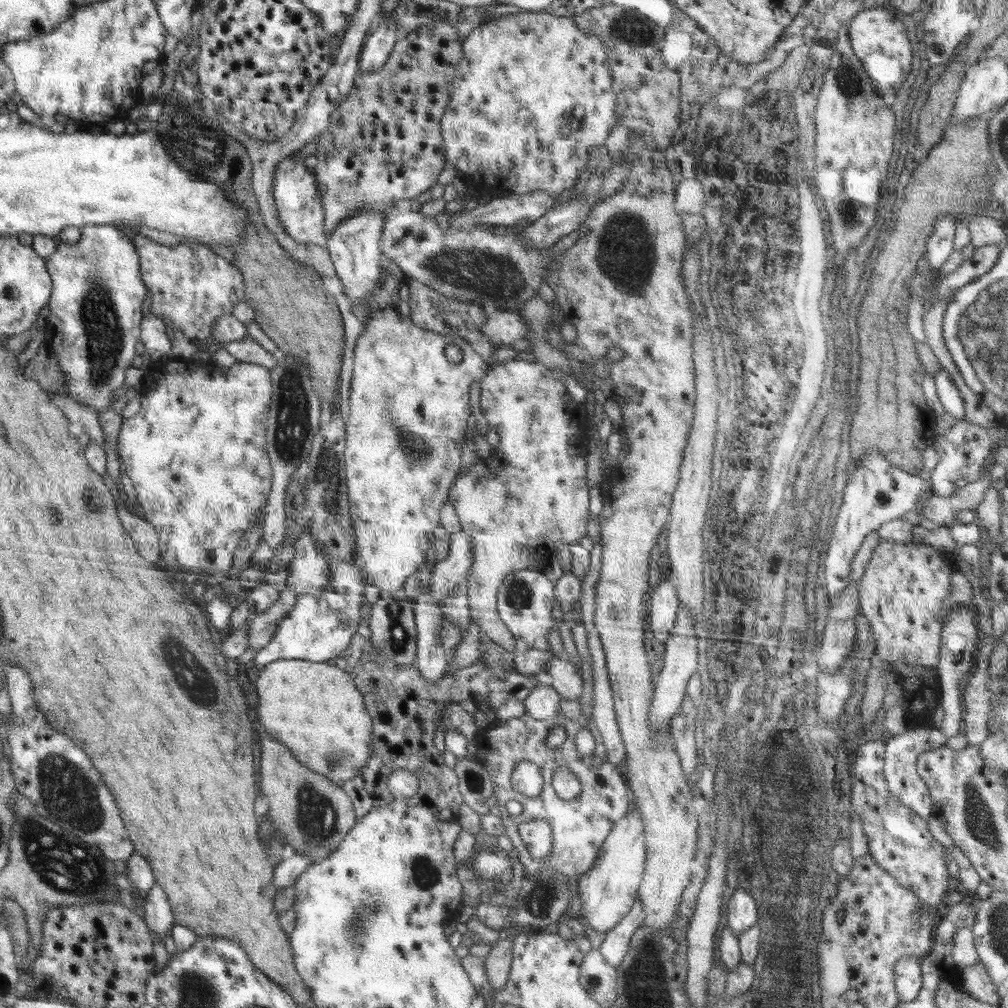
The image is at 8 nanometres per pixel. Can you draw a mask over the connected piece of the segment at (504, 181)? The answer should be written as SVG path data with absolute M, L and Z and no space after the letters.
M542 11L505 14L502 18L486 18L464 40L461 50L461 59L455 70L450 103L446 114L442 116L442 141L446 147L445 159L447 166L458 171L458 177L466 186L476 192L476 196L490 194L490 196L507 197L510 195L526 195L536 190L545 190L553 198L558 198L562 192L574 189L578 177L587 170L588 149L592 146L604 145L610 132L618 125L617 94L613 89L611 70L608 64L607 48L595 35L580 30L573 17L557 17Z

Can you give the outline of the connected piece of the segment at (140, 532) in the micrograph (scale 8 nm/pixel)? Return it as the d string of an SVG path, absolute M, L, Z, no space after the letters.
M121 505L118 514L121 515L122 522L126 522L126 530L130 530L130 534L134 534L134 540L138 542L138 550L142 550L142 554L146 554L146 558L150 558L150 562L156 562L160 556L160 548L158 548L158 534L152 528L153 523L148 524L146 520L130 514Z

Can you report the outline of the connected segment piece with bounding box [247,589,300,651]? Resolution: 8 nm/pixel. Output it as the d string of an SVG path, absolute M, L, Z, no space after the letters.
M282 590L271 608L262 613L256 613L250 619L247 632L248 649L260 651L266 644L271 642L278 626L294 610L296 602L298 602L298 596L300 596L300 593L296 593L296 591Z

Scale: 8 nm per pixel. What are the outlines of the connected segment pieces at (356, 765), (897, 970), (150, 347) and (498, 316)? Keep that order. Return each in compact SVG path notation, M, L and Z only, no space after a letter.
M276 660L264 666L256 680L258 694L257 722L266 729L266 735L285 743L292 753L310 770L340 785L359 775L373 749L371 739L374 724L368 715L362 695L352 677L330 662L308 660Z
M903 956L893 970L894 986L900 1003L909 1003L917 997L922 986L921 959Z
M152 313L143 320L141 339L145 346L145 352L150 355L152 361L169 357L173 352L166 327L164 321Z
M498 309L489 313L479 329L486 340L491 340L498 346L508 346L515 340L527 338L527 326L516 312Z

